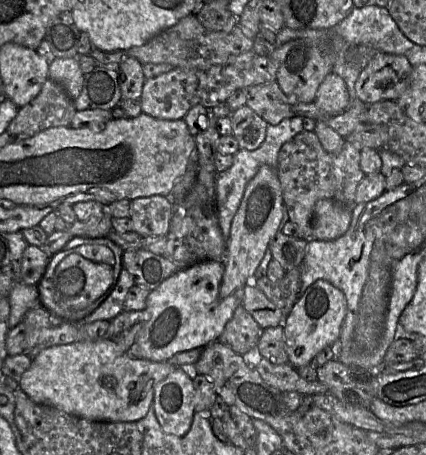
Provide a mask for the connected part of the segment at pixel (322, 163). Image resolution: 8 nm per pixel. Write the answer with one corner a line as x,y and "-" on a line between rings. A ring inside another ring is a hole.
302,131
287,141
278,154
277,174
289,220
297,225
302,239
315,240
313,235
313,209
317,201
332,199
342,205
354,205
356,189
365,176
360,168
360,151
345,141
340,153
326,152
314,131

